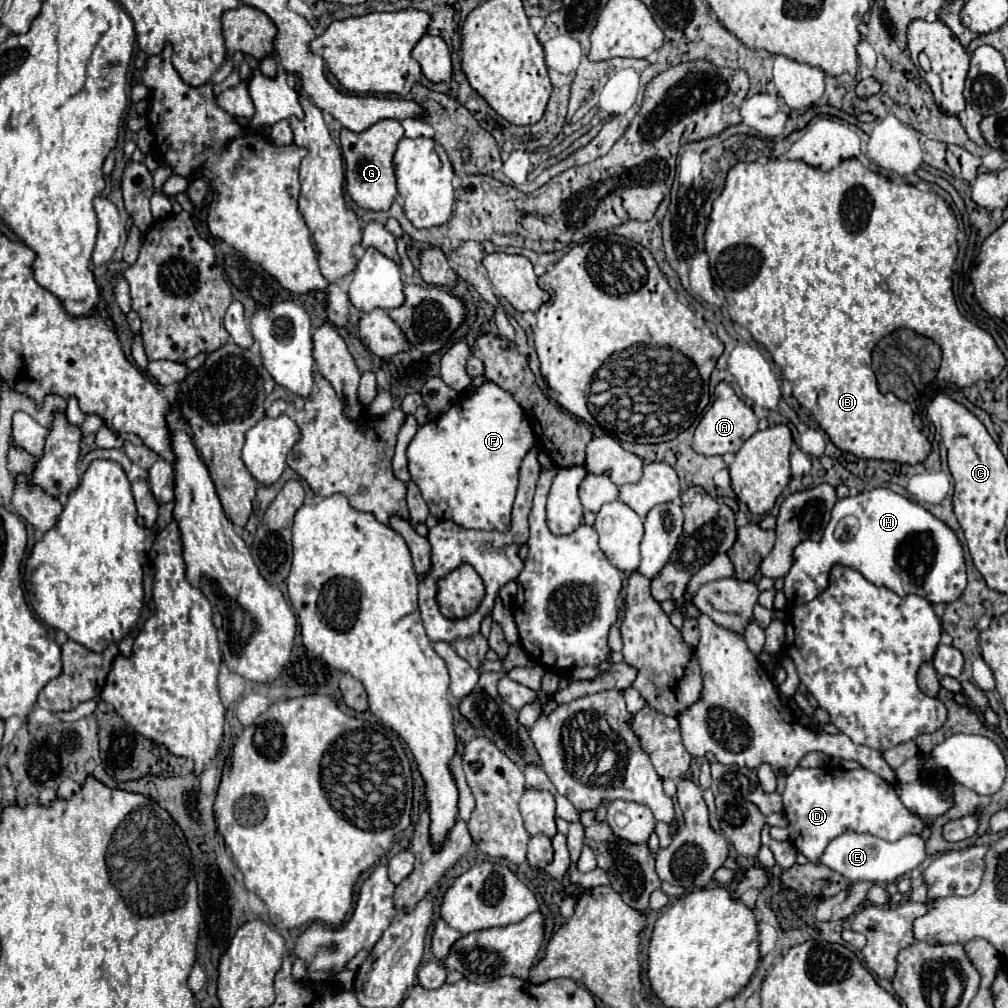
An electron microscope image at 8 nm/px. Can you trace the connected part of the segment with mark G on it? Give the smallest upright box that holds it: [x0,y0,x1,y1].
[339,119,403,211]

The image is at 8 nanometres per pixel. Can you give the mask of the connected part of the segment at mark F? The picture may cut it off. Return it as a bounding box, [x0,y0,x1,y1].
[407,381,551,531]

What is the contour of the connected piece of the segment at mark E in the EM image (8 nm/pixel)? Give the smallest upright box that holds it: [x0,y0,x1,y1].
[821,831,925,883]

